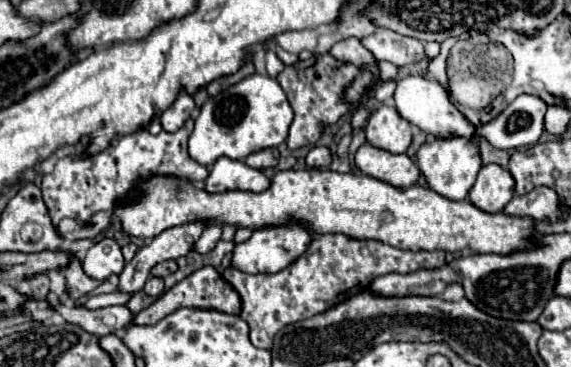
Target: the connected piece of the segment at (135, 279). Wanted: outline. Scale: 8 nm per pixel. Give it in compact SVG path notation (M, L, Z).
M185 223L181 227L171 227L163 231L161 235L153 237L147 241L137 255L125 265L123 273L119 275L119 285L117 291L135 295L137 291L143 289L145 281L151 275L151 269L167 259L179 259L187 255L193 249L193 243L201 237L205 229L205 223Z

